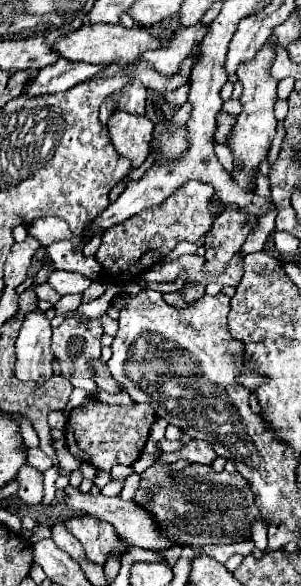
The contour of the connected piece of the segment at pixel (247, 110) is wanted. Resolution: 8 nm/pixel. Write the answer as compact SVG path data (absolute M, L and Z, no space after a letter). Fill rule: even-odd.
M270 39L268 43L264 43L264 47L258 51L258 55L254 55L254 59L250 59L250 63L242 63L242 67L238 67L236 75L244 85L244 93L240 97L242 101L242 113L236 117L234 123L234 133L230 135L230 149L234 155L234 161L242 163L242 169L234 169L234 183L240 185L242 189L246 189L246 185L250 181L256 179L254 171L258 169L260 161L266 157L272 137L276 133L276 117L274 117L274 103L278 99L276 95L276 87L278 81L270 75L270 61L274 61L274 45L278 41Z

